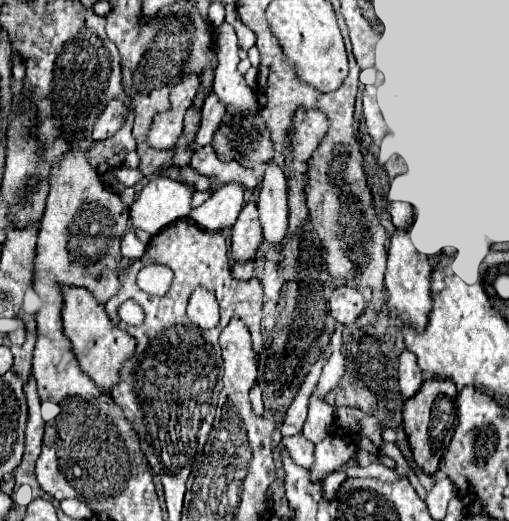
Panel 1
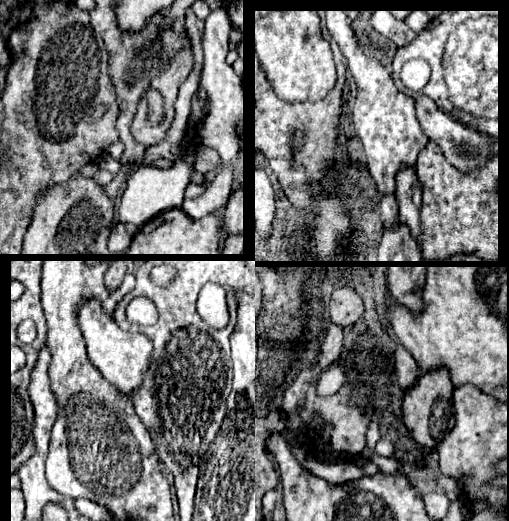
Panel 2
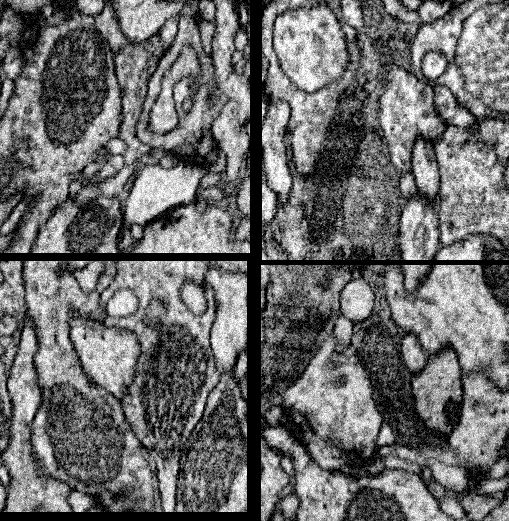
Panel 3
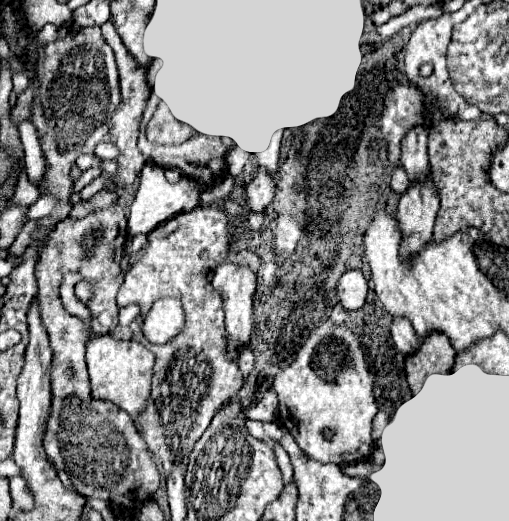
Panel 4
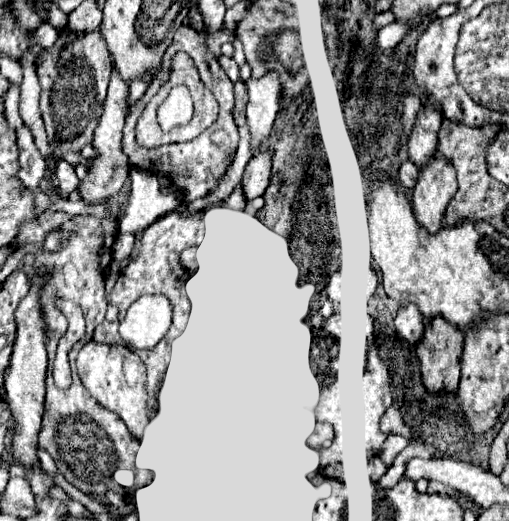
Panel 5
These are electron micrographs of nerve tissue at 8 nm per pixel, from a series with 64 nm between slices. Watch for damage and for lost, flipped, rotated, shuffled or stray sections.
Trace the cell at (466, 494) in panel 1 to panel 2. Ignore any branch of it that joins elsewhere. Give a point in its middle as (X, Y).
(486, 432)

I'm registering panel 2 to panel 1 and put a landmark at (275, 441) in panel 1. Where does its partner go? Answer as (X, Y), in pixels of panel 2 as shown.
(272, 447)

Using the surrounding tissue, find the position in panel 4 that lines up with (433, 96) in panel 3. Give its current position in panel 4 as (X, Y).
(426, 97)

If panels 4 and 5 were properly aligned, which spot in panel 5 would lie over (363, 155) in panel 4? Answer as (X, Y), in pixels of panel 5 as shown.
(374, 153)

